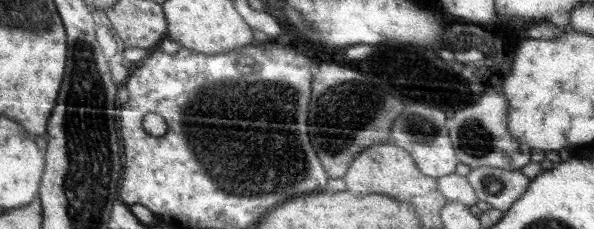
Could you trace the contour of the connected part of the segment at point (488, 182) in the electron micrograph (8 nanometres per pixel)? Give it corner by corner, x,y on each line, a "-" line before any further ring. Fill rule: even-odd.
497,167
471,169
466,178
481,201
486,201
504,212
527,191
531,180
523,170

